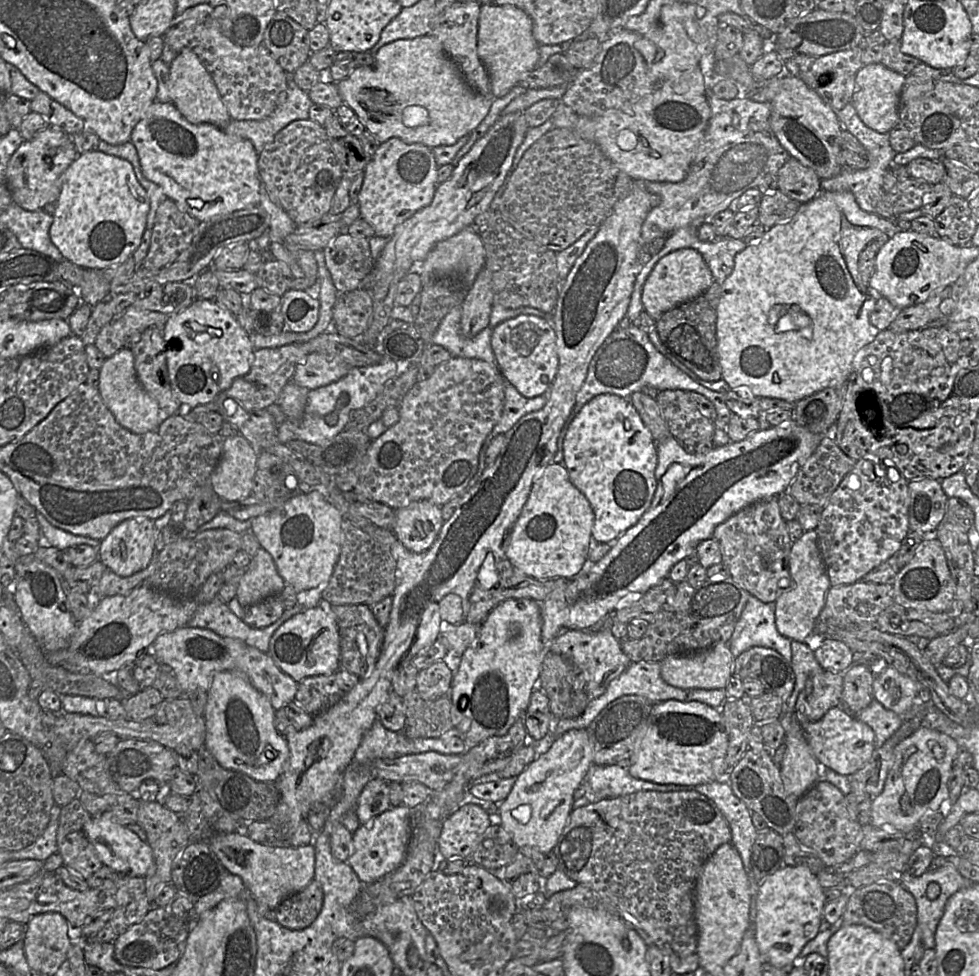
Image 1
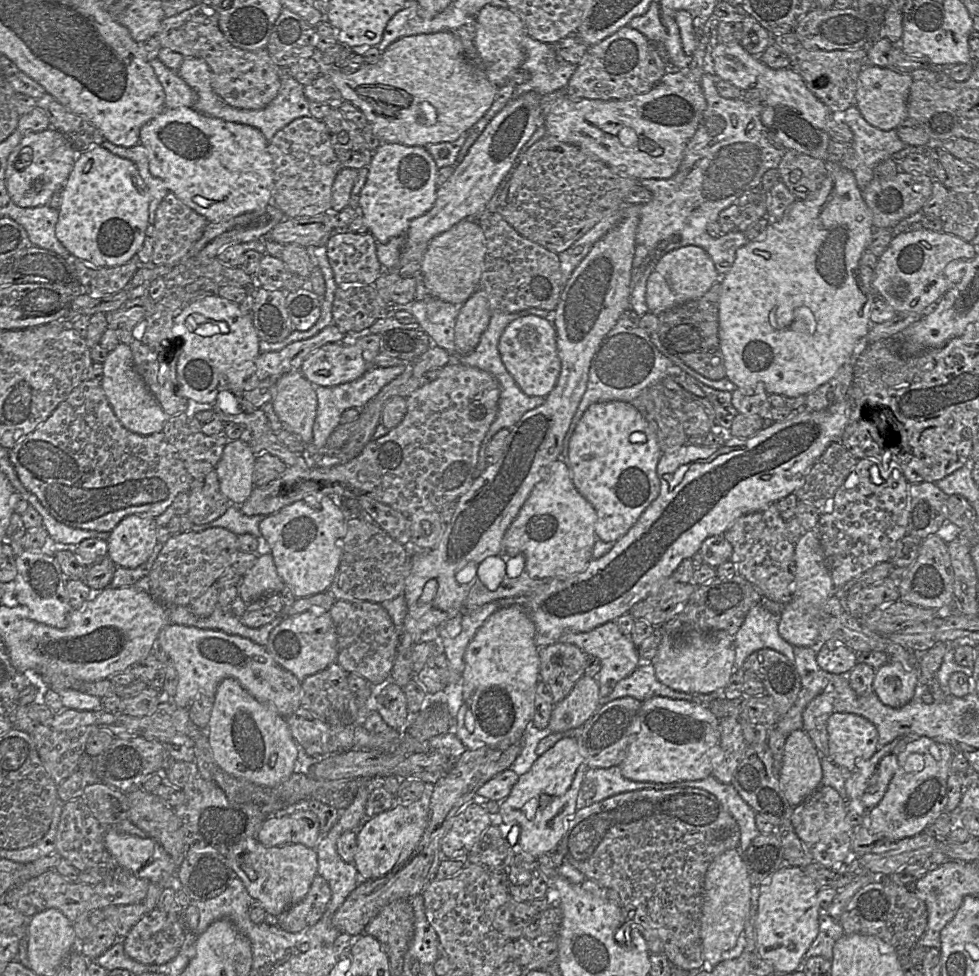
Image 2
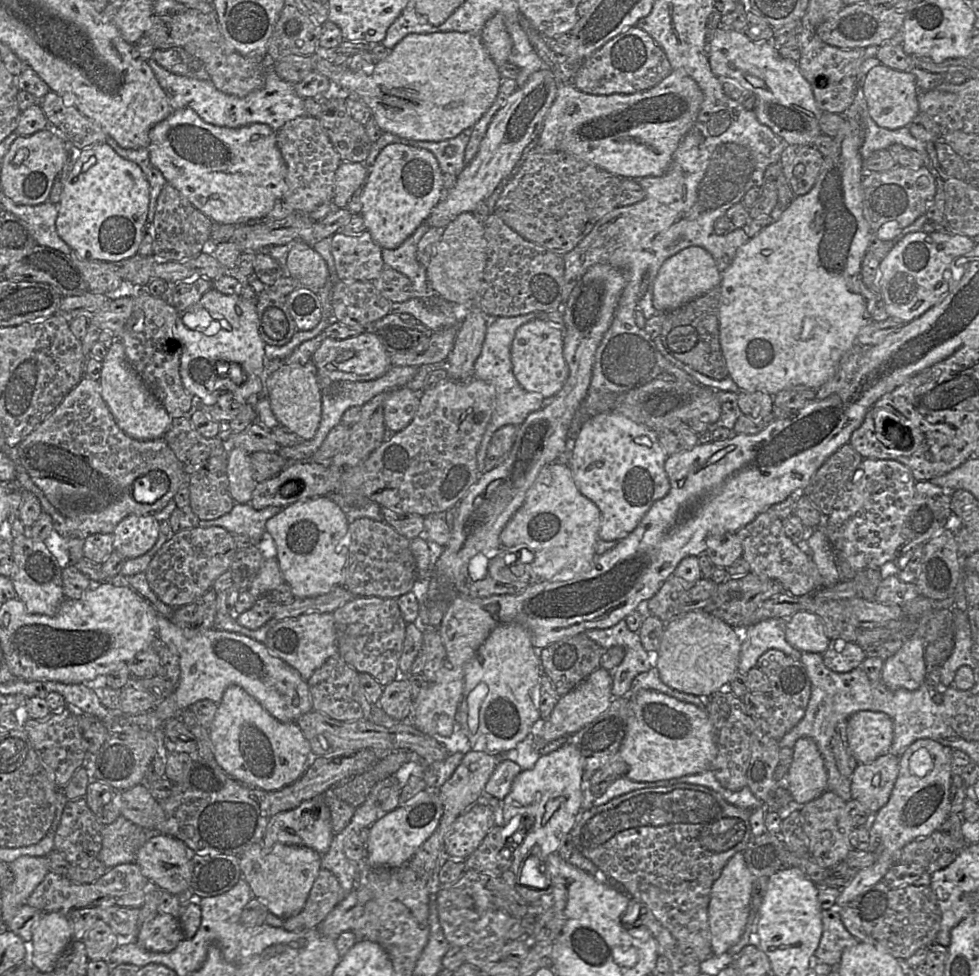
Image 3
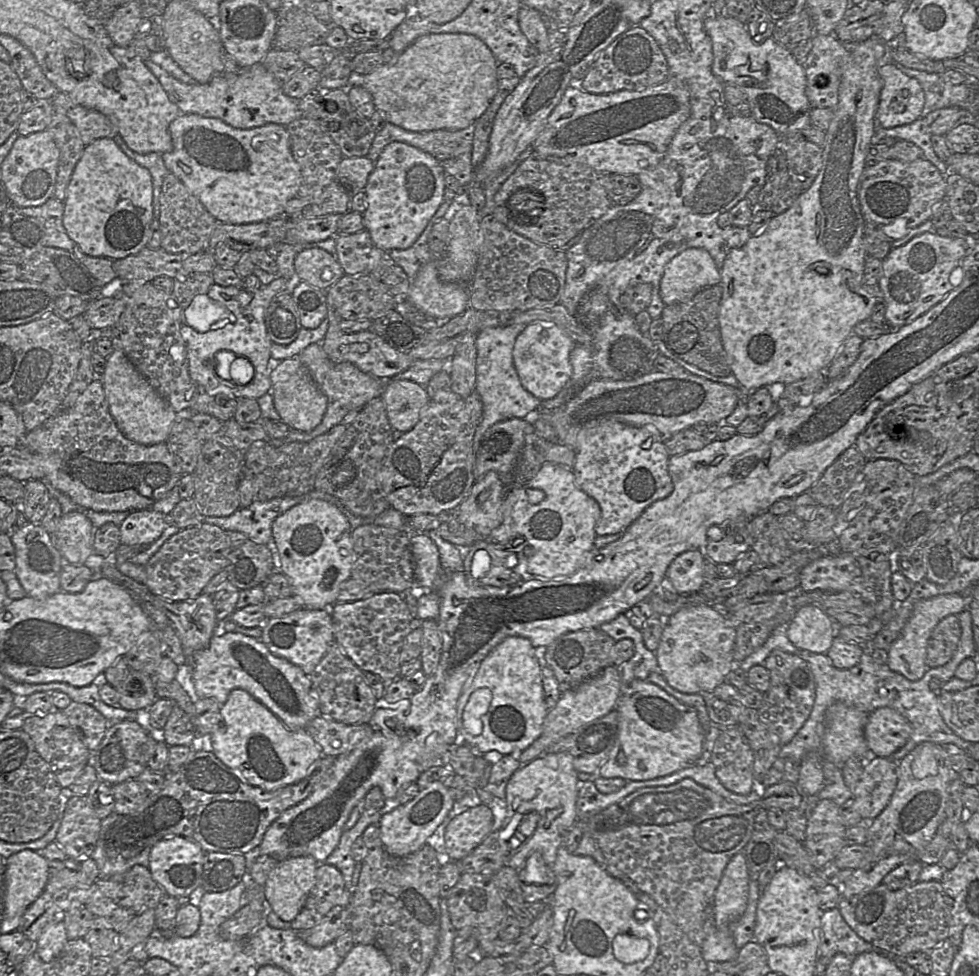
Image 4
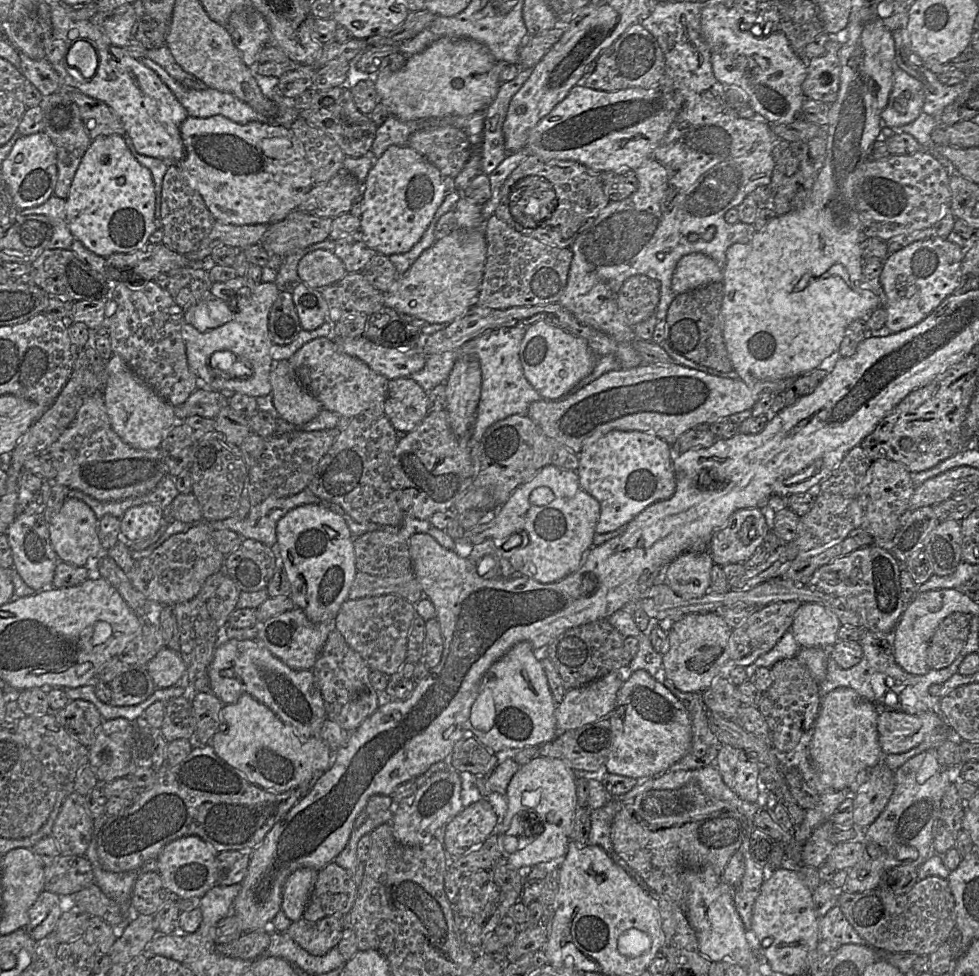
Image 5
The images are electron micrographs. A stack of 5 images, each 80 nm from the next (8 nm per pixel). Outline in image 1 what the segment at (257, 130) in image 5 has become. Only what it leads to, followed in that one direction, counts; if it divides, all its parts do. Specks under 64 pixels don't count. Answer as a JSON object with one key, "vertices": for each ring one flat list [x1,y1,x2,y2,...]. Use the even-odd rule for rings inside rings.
{"vertices":[[154,101,134,127,130,142,137,150,143,176,161,186,167,198,174,200,180,210,186,211,199,222,259,205,259,154,248,139,229,135,210,123,192,124,172,102]]}

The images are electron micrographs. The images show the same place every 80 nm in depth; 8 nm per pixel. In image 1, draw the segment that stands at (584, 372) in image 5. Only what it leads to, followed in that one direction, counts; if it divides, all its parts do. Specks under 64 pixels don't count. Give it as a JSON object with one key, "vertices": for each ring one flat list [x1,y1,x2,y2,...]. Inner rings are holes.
{"vertices":[[519,315,505,320,493,329,491,347,505,380,522,396,534,398,549,390,558,371,556,334,550,321,534,315]]}

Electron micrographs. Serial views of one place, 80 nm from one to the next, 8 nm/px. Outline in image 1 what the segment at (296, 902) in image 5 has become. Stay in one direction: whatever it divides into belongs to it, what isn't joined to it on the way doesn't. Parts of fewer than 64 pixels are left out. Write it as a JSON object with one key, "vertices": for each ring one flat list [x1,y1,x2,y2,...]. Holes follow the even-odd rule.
{"vertices":[[237,832,220,834,212,838,209,847,233,875,239,876,247,892,275,910,287,897,303,890,315,873,315,850,312,844,300,847,261,844]]}

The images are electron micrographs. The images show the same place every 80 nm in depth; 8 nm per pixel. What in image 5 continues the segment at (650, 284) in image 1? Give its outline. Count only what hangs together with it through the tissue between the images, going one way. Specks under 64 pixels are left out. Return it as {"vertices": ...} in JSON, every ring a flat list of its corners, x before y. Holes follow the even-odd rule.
{"vertices":[[702,253,683,256,673,273,671,289,675,295,682,294,703,285,723,281,723,269]]}

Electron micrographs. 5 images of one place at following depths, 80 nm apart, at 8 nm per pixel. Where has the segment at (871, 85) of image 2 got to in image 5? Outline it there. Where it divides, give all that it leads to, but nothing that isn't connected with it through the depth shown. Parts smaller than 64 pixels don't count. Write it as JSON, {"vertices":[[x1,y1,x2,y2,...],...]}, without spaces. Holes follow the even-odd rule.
{"vertices":[[900,68,893,71,893,87,881,113,882,129,904,126,923,111,925,96,922,83]]}

